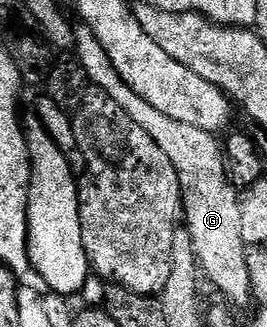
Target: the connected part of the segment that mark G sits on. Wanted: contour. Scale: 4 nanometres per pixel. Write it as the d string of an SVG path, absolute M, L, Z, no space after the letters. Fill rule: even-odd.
M80 24L75 30L74 56L85 67L88 82L98 92L104 93L165 155L169 155L169 163L177 171L179 186L183 192L182 216L187 216L185 228L191 237L195 258L199 261L202 276L216 285L218 292L231 302L232 306L248 304L251 296L249 287L249 269L245 267L245 259L249 246L241 239L241 207L239 206L240 190L229 179L227 174L227 158L220 138L209 131L201 131L201 127L192 127L190 123L180 123L177 119L169 119L162 111L157 111L137 95L129 87L121 75L117 75L117 67L109 63L109 55L105 55L105 47L97 43L97 35L89 31L89 27Z

